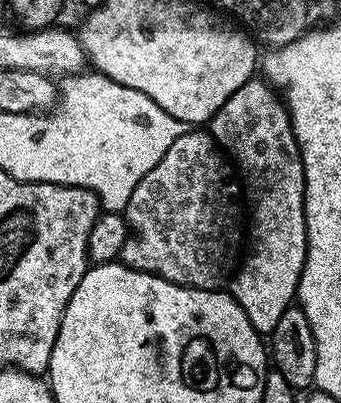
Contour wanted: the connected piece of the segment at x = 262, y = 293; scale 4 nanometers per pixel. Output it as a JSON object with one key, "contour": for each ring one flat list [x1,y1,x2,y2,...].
{"contour":[[253,76,214,114,209,123,209,133,220,150,227,155,241,179,241,190,245,195,245,206,249,211,249,229,245,234,245,253,229,282,229,293,235,303,249,316,249,324,261,336,269,336,277,328,277,320,296,301,299,281,307,255,307,229,303,192,305,176,301,152,293,136,291,117,283,105,282,97,274,85,262,77]]}

